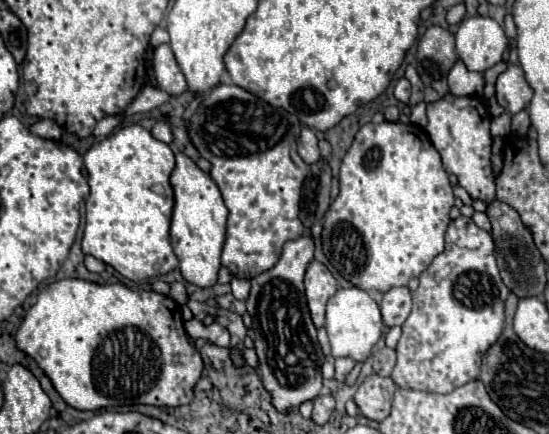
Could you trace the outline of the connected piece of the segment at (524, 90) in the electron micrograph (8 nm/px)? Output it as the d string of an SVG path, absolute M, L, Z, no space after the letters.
M510 64L504 74L496 80L496 100L508 114L518 114L532 100L532 88L524 80L520 66Z

